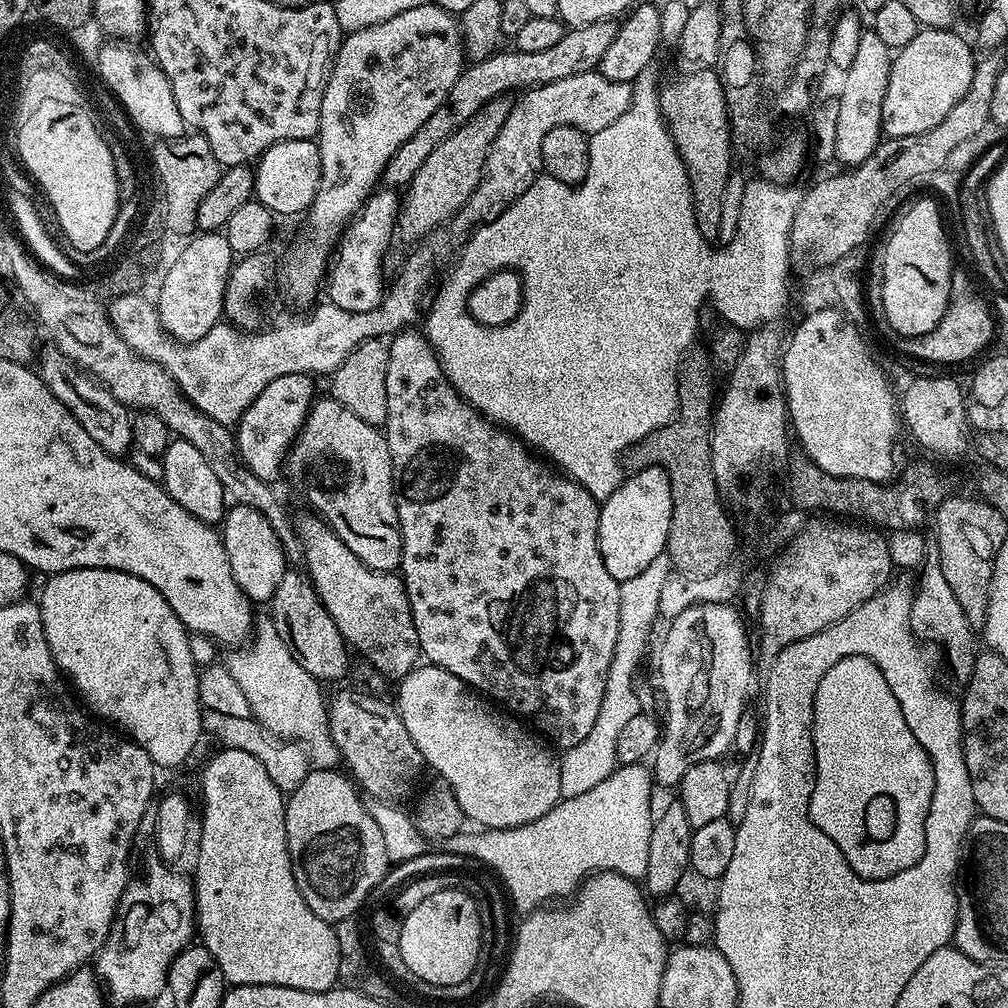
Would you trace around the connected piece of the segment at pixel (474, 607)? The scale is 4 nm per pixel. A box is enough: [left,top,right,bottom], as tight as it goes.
[382,330,620,750]

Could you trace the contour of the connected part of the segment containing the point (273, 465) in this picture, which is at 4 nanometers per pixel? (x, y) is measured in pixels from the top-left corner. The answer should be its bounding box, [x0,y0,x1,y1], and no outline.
[234,374,317,482]

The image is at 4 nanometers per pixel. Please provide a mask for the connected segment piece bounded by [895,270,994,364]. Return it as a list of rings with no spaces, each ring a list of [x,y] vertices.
[[[956,270],[952,273],[948,305],[938,326],[921,336],[905,336],[895,342],[898,351],[916,360],[929,360],[932,364],[960,364],[963,360],[975,361],[991,340],[994,340],[993,309],[989,301],[988,304],[984,301],[983,294],[972,285],[971,278]]]

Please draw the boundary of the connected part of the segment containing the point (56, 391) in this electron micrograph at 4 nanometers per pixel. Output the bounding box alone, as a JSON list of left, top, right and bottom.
[38,346,133,457]

